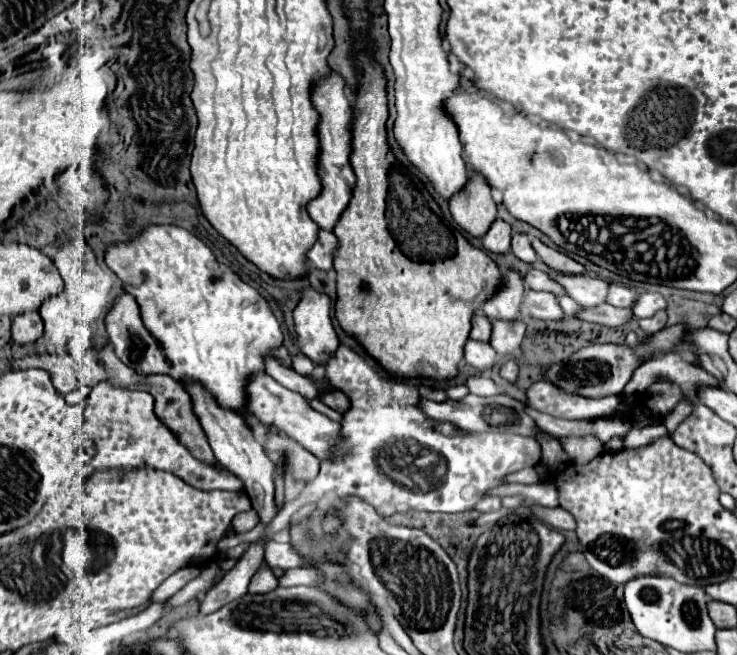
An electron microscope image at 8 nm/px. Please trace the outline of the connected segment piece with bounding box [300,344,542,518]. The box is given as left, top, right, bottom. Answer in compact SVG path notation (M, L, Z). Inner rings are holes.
M342 344L336 356L328 360L324 374L336 388L348 394L352 406L342 418L342 434L346 440L338 452L338 458L320 462L318 476L310 484L304 484L304 488L300 490L300 498L304 500L304 504L318 500L326 492L334 492L340 498L360 496L362 500L368 500L368 504L372 504L384 518L390 518L394 512L404 510L466 512L474 510L474 506L482 498L486 498L488 490L504 486L508 474L518 472L526 466L536 466L542 460L540 442L534 438L498 432L474 432L472 436L464 438L448 438L432 432L432 420L416 408L416 400L420 394L414 386L408 386L398 378L394 380L368 356L356 354Z

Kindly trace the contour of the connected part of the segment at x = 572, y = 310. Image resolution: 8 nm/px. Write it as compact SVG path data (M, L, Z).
M569 296L558 298L558 302L565 314L569 317L576 317L576 314L581 310L581 306Z

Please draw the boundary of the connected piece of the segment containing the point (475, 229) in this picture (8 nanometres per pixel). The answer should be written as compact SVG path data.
M476 174L476 178L452 198L450 214L468 236L482 238L488 232L496 220L496 204L490 196L490 186L480 174Z

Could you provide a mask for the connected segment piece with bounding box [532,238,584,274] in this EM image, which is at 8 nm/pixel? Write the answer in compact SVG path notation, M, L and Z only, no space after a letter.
M538 238L532 240L532 248L536 250L536 254L542 258L542 262L544 262L548 268L552 268L552 270L556 270L556 272L568 272L568 274L584 274L584 266L582 266L582 264L574 262L572 258L568 258L566 254L558 252L558 250L554 250L554 248L544 246Z

